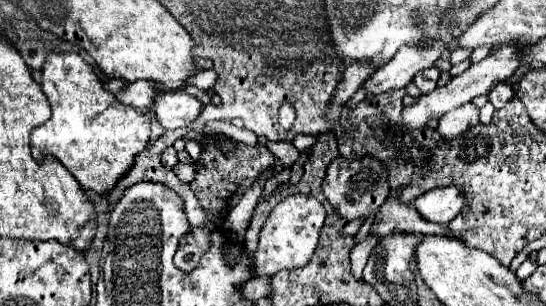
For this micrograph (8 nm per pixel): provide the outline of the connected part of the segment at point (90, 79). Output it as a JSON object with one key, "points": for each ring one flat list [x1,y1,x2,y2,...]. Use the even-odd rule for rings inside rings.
{"points":[[50,53,44,69,42,69,42,91,50,101,52,117,44,125,36,127,32,131,32,157,42,163,44,155,54,157,60,161,74,177,76,181,86,189,94,191,98,195,106,195,118,179,122,179,130,167,134,165,134,159,146,149,150,141,150,119,144,113,138,113,132,107,120,105,120,101,104,89,100,79,96,77,92,65,88,65,80,55,76,53]]}

